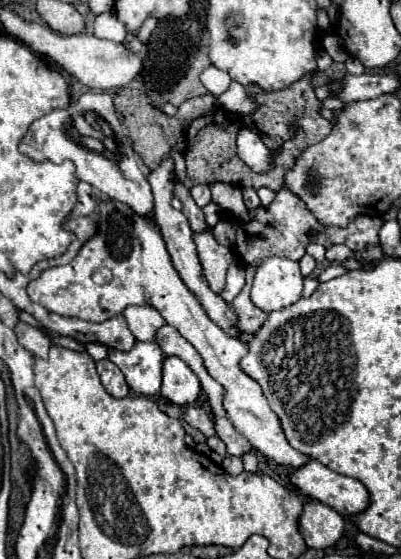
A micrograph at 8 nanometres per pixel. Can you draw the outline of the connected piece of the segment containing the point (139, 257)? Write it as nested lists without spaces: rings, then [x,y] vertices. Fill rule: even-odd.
[[[98,197],[96,233],[82,245],[76,259],[56,269],[46,269],[38,279],[28,283],[28,297],[40,303],[50,313],[62,317],[76,317],[84,321],[102,323],[120,315],[128,305],[150,305],[160,311],[164,321],[178,329],[178,333],[198,351],[206,371],[224,387],[224,411],[234,429],[242,433],[254,449],[274,459],[284,467],[300,467],[310,457],[298,453],[284,439],[284,431],[276,413],[268,407],[260,385],[240,371],[238,361],[248,347],[236,337],[226,335],[202,309],[196,295],[184,285],[172,267],[160,229],[154,219],[136,215],[132,207],[116,203],[108,197]]]

